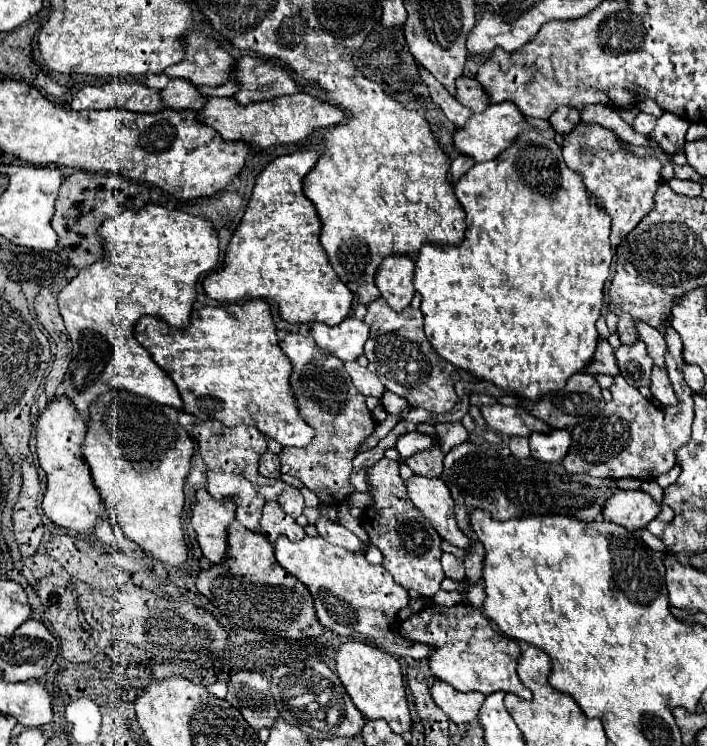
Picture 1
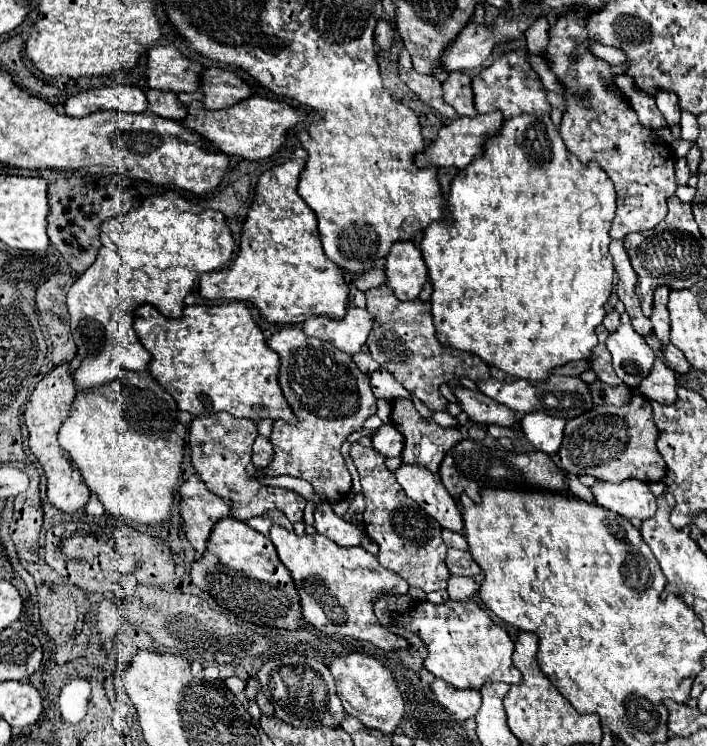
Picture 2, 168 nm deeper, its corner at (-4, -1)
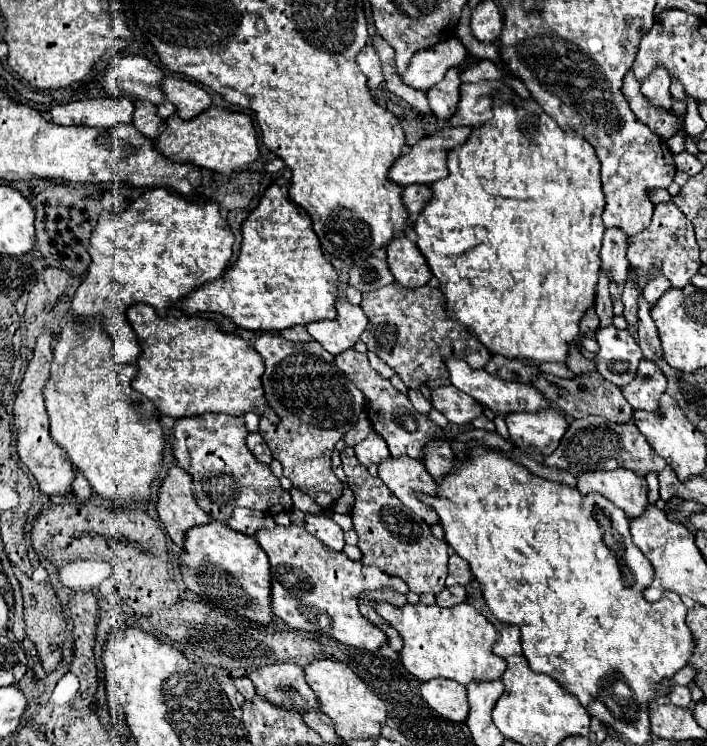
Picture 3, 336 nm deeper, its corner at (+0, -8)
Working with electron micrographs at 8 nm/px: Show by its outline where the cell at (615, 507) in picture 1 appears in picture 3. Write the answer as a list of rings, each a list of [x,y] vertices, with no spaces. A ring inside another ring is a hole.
[[[616,468],[616,470],[598,470],[586,472],[578,476],[578,490],[582,494],[598,492],[614,502],[618,508],[626,512],[628,518],[638,518],[648,506],[648,486],[646,480],[636,476],[632,470]]]

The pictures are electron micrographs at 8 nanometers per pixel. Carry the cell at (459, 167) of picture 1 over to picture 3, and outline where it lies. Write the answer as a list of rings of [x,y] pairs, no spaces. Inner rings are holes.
[[[412,184],[412,186],[406,186],[402,196],[408,212],[422,212],[432,198],[432,188],[430,184]]]

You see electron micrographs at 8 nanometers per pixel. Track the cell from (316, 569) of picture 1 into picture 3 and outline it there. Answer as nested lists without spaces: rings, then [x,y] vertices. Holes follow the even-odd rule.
[[[276,526],[274,530],[260,530],[256,534],[256,540],[270,558],[272,610],[280,622],[284,620],[284,624],[288,624],[294,630],[314,632],[314,634],[322,634],[322,636],[334,636],[334,640],[342,640],[342,644],[350,644],[360,650],[378,650],[386,644],[386,636],[360,614],[358,596],[364,590],[378,590],[378,586],[384,586],[384,584],[386,584],[386,588],[390,588],[390,586],[394,588],[394,586],[400,586],[400,582],[394,584],[394,578],[386,576],[382,570],[354,562],[344,552],[330,550],[318,538],[308,534],[304,526],[290,526],[290,528]]]

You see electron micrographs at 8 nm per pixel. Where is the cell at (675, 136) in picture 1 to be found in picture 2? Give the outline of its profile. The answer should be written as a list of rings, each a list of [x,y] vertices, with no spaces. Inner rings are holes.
[[[658,89],[658,93],[654,95],[658,109],[662,111],[662,115],[668,119],[668,125],[674,125],[680,121],[680,105],[678,105],[678,97],[672,91],[666,89]]]

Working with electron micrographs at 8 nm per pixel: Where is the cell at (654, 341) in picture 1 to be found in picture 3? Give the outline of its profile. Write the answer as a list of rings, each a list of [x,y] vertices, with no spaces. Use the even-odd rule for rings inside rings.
[[[608,228],[604,232],[604,240],[602,240],[602,250],[600,250],[600,258],[602,258],[602,270],[610,276],[610,280],[614,284],[624,284],[626,276],[628,276],[628,258],[626,258],[626,248],[628,248],[628,236],[624,236],[624,232],[620,232],[618,228]]]

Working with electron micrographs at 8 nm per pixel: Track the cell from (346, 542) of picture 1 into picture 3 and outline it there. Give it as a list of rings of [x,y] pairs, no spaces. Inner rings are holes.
[[[306,514],[304,528],[306,528],[312,536],[316,536],[318,540],[322,540],[328,548],[332,548],[332,550],[342,550],[342,548],[344,548],[342,528],[340,528],[332,518]]]

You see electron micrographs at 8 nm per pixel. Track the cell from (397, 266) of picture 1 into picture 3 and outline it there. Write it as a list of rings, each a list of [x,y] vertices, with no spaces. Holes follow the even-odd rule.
[[[398,236],[388,242],[388,268],[394,276],[394,282],[402,284],[402,288],[420,288],[430,280],[430,268],[426,260],[420,256],[420,250],[406,236]]]

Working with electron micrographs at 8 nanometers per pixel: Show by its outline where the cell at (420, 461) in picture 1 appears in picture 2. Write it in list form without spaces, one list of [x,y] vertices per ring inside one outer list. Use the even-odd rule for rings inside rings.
[[[398,397],[398,399],[392,399],[392,413],[390,413],[390,421],[392,425],[402,433],[404,437],[404,449],[402,449],[402,461],[404,463],[418,463],[418,465],[424,465],[426,469],[430,469],[432,473],[438,473],[438,467],[446,455],[448,449],[452,449],[458,441],[462,441],[462,433],[458,429],[452,429],[452,427],[440,427],[436,421],[432,419],[424,419],[414,403],[406,397]]]

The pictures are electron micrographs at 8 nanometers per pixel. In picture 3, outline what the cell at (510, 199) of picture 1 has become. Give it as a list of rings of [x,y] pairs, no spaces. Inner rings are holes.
[[[518,98],[516,100],[516,104],[500,104],[500,100],[494,100],[494,118],[490,120],[490,122],[486,122],[484,126],[480,126],[480,128],[476,128],[472,134],[470,134],[470,138],[462,144],[462,146],[458,146],[458,148],[454,148],[450,154],[448,154],[448,170],[450,170],[450,176],[448,178],[442,178],[442,180],[438,180],[438,182],[434,182],[432,186],[432,190],[434,190],[434,198],[426,204],[426,208],[422,210],[422,214],[420,214],[420,218],[416,220],[416,224],[414,224],[414,232],[416,232],[416,236],[418,236],[418,248],[420,248],[420,252],[422,252],[422,256],[426,258],[426,262],[428,262],[428,266],[430,266],[430,272],[438,278],[438,282],[440,282],[440,290],[442,290],[442,294],[444,294],[444,298],[446,298],[446,314],[448,314],[448,318],[452,318],[452,320],[456,320],[456,322],[460,322],[462,326],[466,326],[466,330],[484,346],[484,348],[488,348],[494,356],[496,354],[500,354],[500,356],[504,356],[504,358],[510,358],[510,360],[524,360],[524,362],[530,362],[530,364],[544,364],[544,362],[566,362],[566,358],[568,358],[568,352],[570,352],[570,346],[578,346],[578,338],[580,338],[580,320],[582,320],[582,316],[586,314],[586,310],[588,308],[592,308],[594,306],[594,300],[596,300],[596,284],[598,284],[598,272],[600,272],[600,264],[602,264],[602,260],[598,260],[598,256],[600,256],[600,248],[602,248],[602,236],[604,236],[604,224],[602,224],[602,208],[606,206],[606,200],[604,200],[604,192],[602,192],[602,184],[600,184],[600,162],[598,162],[598,158],[596,158],[596,152],[594,152],[594,148],[584,140],[584,136],[582,136],[582,132],[572,132],[572,130],[568,130],[568,132],[564,132],[534,100],[524,100],[524,98]]]

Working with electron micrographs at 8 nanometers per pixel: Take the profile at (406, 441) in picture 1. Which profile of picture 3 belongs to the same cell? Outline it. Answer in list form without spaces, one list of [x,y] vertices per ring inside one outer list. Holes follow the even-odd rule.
[[[374,430],[368,434],[366,440],[362,440],[360,444],[356,444],[354,450],[356,450],[358,460],[360,460],[364,466],[380,464],[382,460],[390,458],[390,450],[386,448],[386,442],[384,442],[382,436],[378,436]]]

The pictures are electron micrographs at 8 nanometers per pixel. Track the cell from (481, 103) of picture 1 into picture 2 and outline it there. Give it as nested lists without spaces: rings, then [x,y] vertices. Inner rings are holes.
[[[454,71],[446,77],[446,81],[442,83],[442,91],[444,91],[444,101],[456,109],[458,115],[470,117],[476,115],[474,109],[474,93],[470,89],[470,75],[464,71]]]

